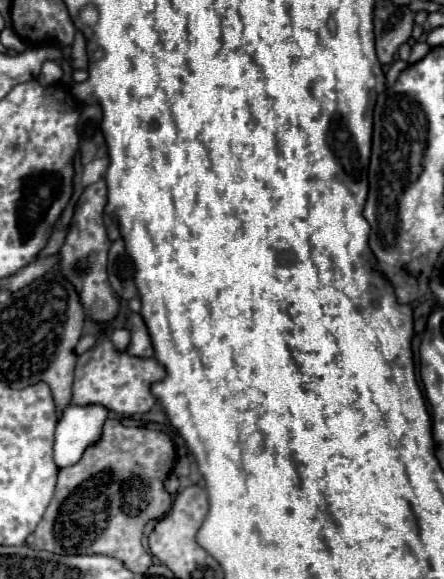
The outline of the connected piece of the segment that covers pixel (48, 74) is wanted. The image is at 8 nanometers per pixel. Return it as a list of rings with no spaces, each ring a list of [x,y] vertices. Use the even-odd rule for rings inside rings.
[[[47,60],[45,64],[43,64],[43,68],[41,68],[41,74],[39,74],[39,82],[41,84],[47,84],[49,80],[59,80],[63,76],[63,68],[57,64],[57,62],[53,62],[53,60]]]

